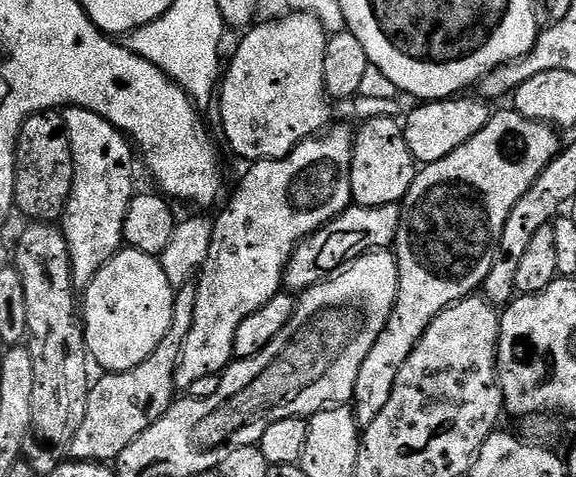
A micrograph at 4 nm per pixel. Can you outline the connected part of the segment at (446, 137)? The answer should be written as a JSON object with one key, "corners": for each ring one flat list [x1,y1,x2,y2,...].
{"corners":[[454,97,452,99,434,99,421,101,417,108,403,119,405,136,407,137,407,149,411,149,414,159,418,164,443,161,447,153,455,153,459,145,467,145,483,125,487,125,491,114,490,104,480,97]]}

